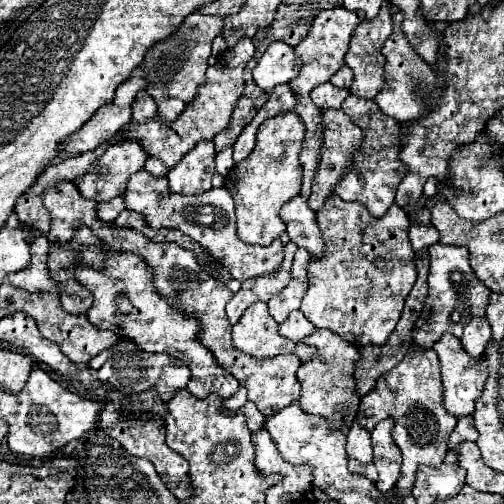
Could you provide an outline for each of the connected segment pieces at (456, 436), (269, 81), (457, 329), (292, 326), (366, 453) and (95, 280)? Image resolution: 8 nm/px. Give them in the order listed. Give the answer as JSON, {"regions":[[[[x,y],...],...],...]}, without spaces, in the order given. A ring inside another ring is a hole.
{"regions":[[[[460,418],[454,432],[450,434],[450,440],[448,440],[448,450],[454,452],[458,448],[460,442],[472,442],[477,440],[478,432],[474,426],[473,418]]],[[[272,42],[272,44],[266,48],[266,52],[262,54],[262,58],[260,58],[260,62],[256,64],[256,68],[254,68],[252,74],[254,74],[256,84],[258,84],[264,92],[270,92],[274,86],[286,84],[286,82],[290,82],[292,78],[296,78],[298,72],[300,72],[300,56],[294,54],[294,48],[288,46],[288,44],[284,44],[284,42]]],[[[436,242],[428,248],[430,254],[430,274],[428,274],[428,298],[426,306],[420,314],[420,322],[416,322],[412,330],[412,338],[422,348],[432,348],[432,344],[444,334],[450,332],[452,336],[460,338],[462,328],[468,324],[468,320],[484,316],[484,310],[488,306],[490,290],[482,286],[482,282],[472,274],[470,262],[468,262],[468,250],[462,246],[444,246],[442,242]]],[[[296,310],[288,316],[288,320],[284,324],[280,324],[280,334],[290,338],[292,342],[302,342],[308,334],[312,334],[314,328],[316,326],[312,322],[308,322],[308,318],[300,310]]],[[[358,414],[354,416],[354,424],[348,432],[348,444],[346,452],[350,458],[356,458],[360,462],[372,462],[372,446],[370,446],[370,432],[360,426]]],[[[80,226],[80,230],[70,242],[70,248],[76,250],[76,280],[84,284],[88,290],[92,290],[94,294],[94,304],[86,312],[88,320],[100,330],[112,330],[118,336],[126,336],[134,340],[146,352],[162,352],[182,360],[190,368],[192,378],[188,382],[188,390],[194,396],[200,396],[200,398],[206,398],[208,394],[218,394],[220,398],[232,396],[238,390],[238,380],[232,374],[228,374],[224,368],[220,368],[214,356],[204,346],[200,346],[200,342],[196,340],[198,336],[196,320],[182,314],[170,302],[166,302],[162,296],[156,294],[152,286],[152,272],[146,266],[146,262],[142,262],[142,258],[136,258],[134,254],[112,254],[104,264],[104,270],[98,272],[82,264],[80,246],[88,246],[88,244],[102,246],[102,242],[90,232],[88,226]],[[118,294],[126,294],[132,300],[134,304],[132,312],[120,314],[116,310]]]]}

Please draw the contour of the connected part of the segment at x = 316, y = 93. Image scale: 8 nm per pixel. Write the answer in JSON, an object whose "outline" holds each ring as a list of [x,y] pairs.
{"outline":[[[326,82],[326,84],[316,86],[310,92],[310,96],[318,108],[340,108],[344,98],[350,96],[350,90],[348,88],[336,88],[330,82]]]}

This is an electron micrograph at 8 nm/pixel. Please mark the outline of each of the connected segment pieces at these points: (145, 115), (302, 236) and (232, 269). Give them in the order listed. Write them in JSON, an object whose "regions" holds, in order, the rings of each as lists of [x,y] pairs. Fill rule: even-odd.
{"regions":[[[[140,92],[136,96],[136,102],[132,104],[132,118],[138,124],[144,124],[144,122],[156,118],[156,102],[146,92]]],[[[296,196],[282,206],[280,218],[286,222],[286,232],[298,248],[306,248],[312,258],[322,258],[324,236],[316,226],[316,214],[308,208],[302,196]]],[[[140,170],[132,174],[128,180],[128,188],[124,194],[126,208],[142,214],[152,228],[166,226],[190,236],[200,246],[210,250],[210,254],[224,264],[224,268],[232,274],[232,278],[240,282],[256,276],[274,274],[280,268],[280,262],[284,258],[284,246],[280,240],[272,242],[270,246],[250,246],[240,242],[240,238],[236,235],[235,203],[226,188],[212,188],[200,196],[178,196],[166,190],[168,190],[166,178],[156,178],[146,170]]]]}

